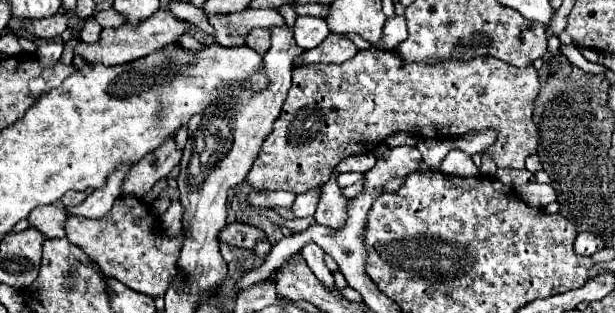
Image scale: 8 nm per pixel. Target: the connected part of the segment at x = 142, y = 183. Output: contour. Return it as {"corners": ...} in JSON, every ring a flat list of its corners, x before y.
{"corners":[[166,139,156,151,148,153,146,159,140,159,140,163,130,169,124,181,124,193,142,197,154,187,158,179,168,177,168,173,180,163,180,159,182,151,176,147,176,139]]}

